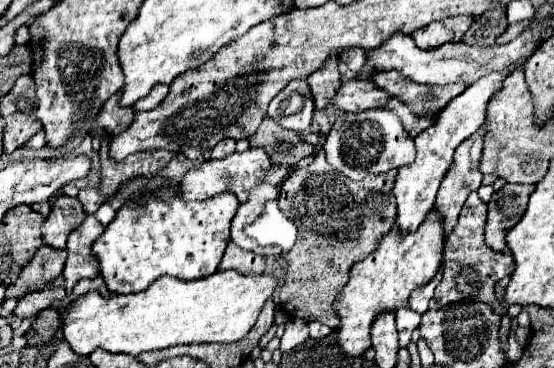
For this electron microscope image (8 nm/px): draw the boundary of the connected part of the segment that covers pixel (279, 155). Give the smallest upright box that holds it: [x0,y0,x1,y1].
[249,117,315,169]

